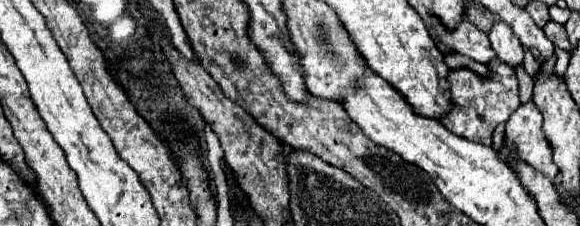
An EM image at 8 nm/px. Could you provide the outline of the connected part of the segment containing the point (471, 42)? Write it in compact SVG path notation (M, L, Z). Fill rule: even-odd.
M435 20L435 32L439 34L439 40L449 46L451 50L455 50L457 54L469 56L475 62L481 64L489 64L495 56L493 48L489 48L489 38L485 32L481 32L475 24L471 24L469 20L463 20L455 30L447 30L443 28L437 20Z

